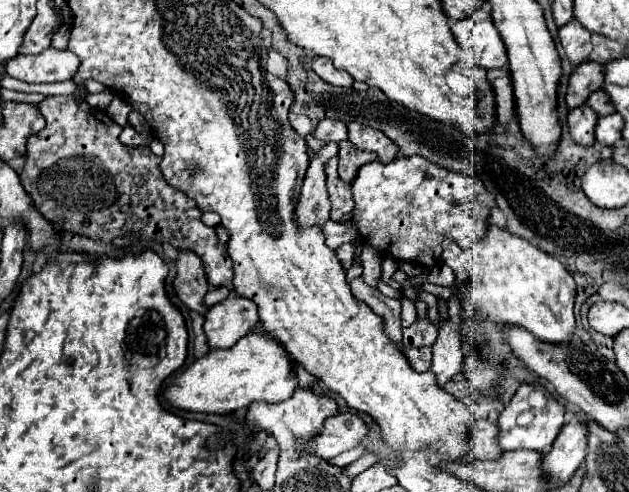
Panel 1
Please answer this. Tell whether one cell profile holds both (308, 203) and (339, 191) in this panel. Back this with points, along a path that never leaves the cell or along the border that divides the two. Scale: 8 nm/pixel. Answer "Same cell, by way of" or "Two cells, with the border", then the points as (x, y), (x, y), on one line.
Two cells, with the border (330, 219), (331, 201), (329, 200), (329, 193), (327, 190), (326, 183), (326, 165), (332, 157), (337, 156)

